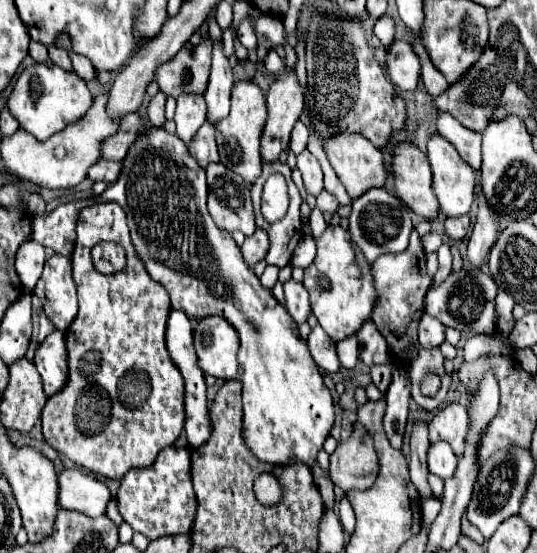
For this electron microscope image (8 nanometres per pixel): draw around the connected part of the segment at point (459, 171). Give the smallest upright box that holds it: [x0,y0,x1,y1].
[427,134,475,218]

